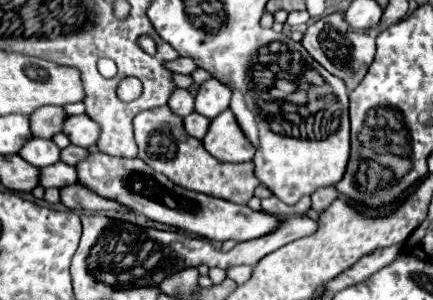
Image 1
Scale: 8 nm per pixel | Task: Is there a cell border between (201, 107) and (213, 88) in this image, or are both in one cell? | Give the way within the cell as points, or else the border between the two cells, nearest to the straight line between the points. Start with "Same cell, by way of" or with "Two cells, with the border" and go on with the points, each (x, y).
Same cell, by way of (207, 98)

